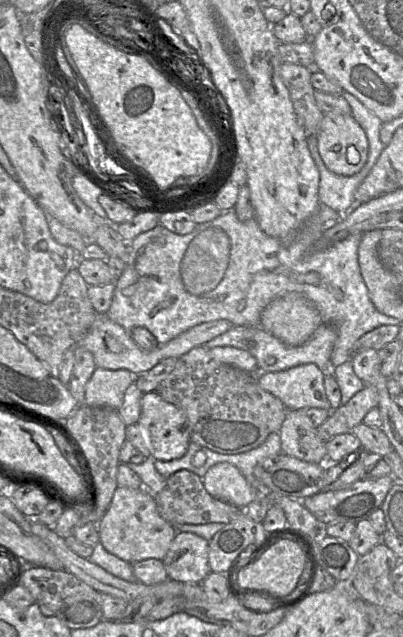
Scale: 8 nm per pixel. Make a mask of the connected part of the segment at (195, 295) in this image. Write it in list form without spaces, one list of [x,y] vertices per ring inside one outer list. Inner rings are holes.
[[[344,91],[342,96],[367,136],[367,161],[355,175],[336,175],[325,166],[318,151],[316,135],[307,137],[308,149],[319,171],[320,203],[317,212],[303,223],[293,241],[268,236],[254,217],[240,221],[234,208],[222,210],[222,214],[212,221],[196,224],[195,229],[187,235],[175,234],[158,224],[128,242],[127,263],[121,276],[115,280],[112,301],[105,315],[128,332],[135,327],[146,328],[159,344],[169,342],[198,324],[225,319],[232,323],[232,327],[202,346],[242,349],[256,359],[260,374],[315,364],[325,376],[334,375],[341,390],[341,405],[361,391],[364,383],[355,374],[351,360],[336,368],[331,362],[337,338],[333,326],[321,324],[305,343],[298,346],[287,345],[260,327],[262,311],[278,297],[297,293],[311,304],[312,300],[315,301],[315,291],[303,282],[302,269],[311,264],[310,256],[305,255],[316,251],[314,244],[329,224],[336,224],[355,206],[356,189],[385,147],[380,140],[383,122],[351,93]],[[269,357],[275,358],[274,364],[267,363]]]

